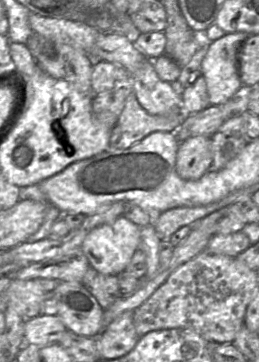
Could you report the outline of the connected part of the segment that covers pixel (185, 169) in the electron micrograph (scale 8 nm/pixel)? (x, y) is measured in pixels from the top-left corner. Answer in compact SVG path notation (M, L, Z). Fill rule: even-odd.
M195 136L179 142L176 171L182 179L199 179L209 171L211 162L210 137Z

